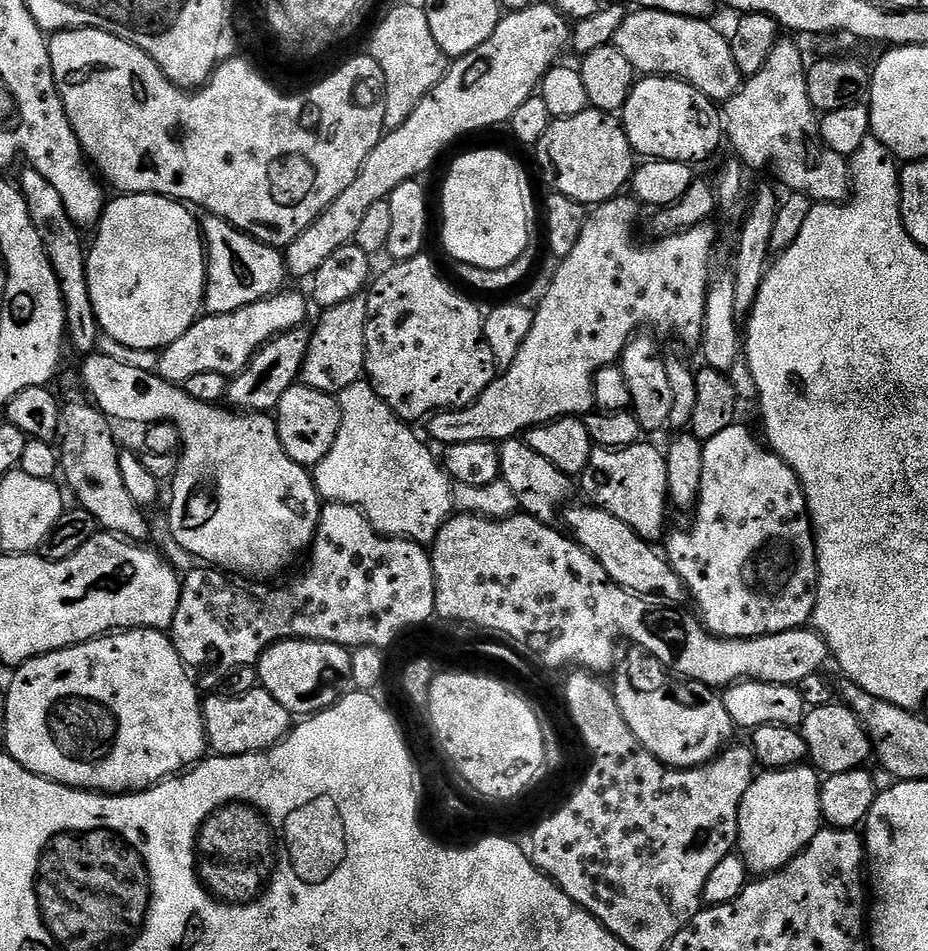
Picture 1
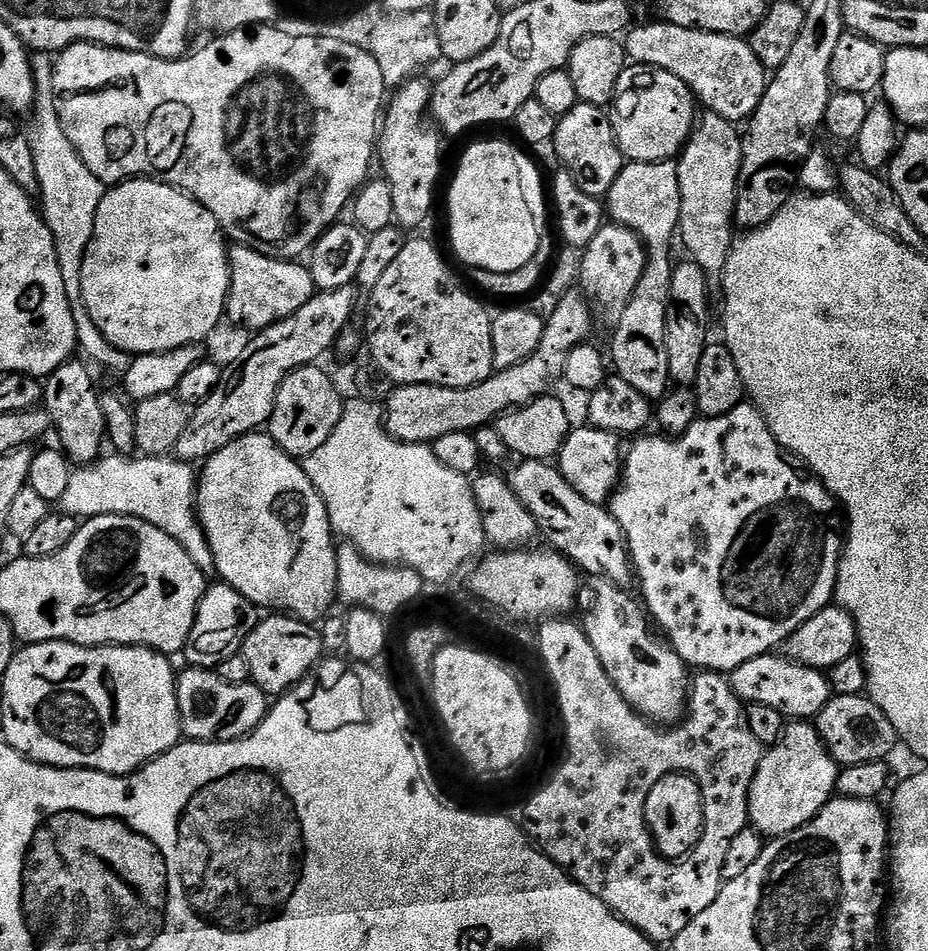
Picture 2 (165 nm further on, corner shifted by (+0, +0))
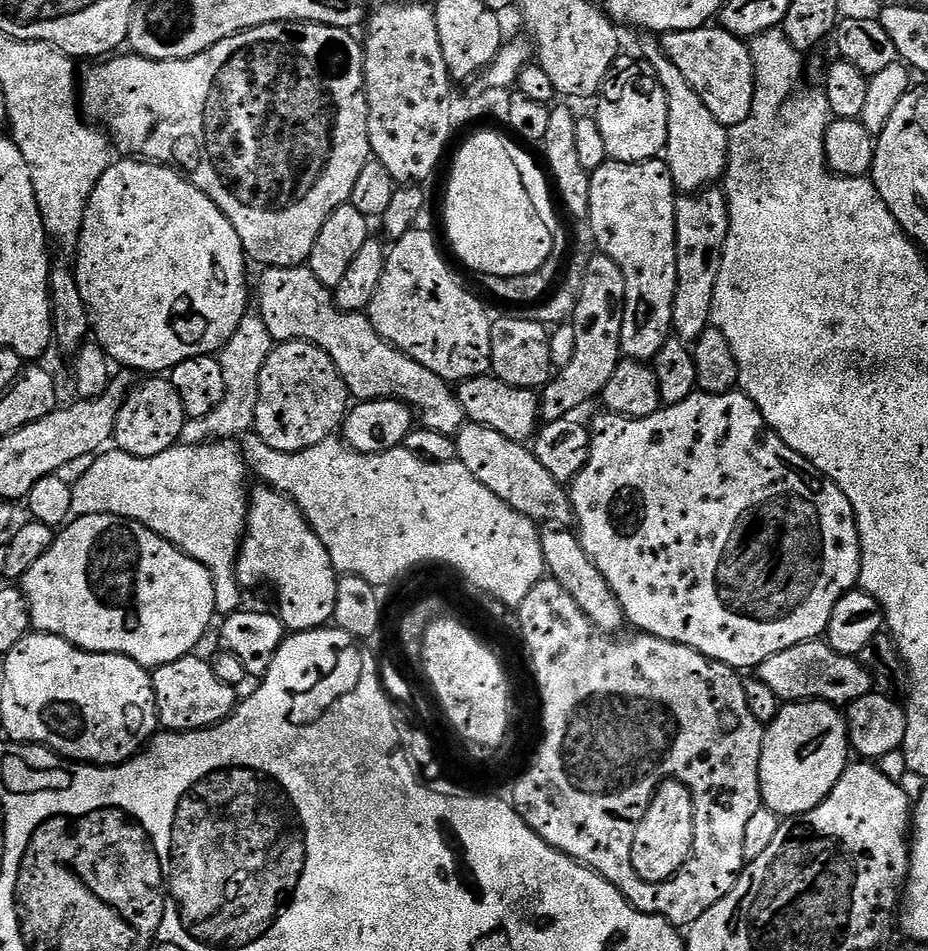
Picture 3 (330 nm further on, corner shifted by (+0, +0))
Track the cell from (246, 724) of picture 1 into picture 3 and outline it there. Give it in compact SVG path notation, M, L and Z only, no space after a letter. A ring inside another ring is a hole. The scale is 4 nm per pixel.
M200 654L183 656L178 658L178 662L166 662L166 666L155 668L152 672L152 689L160 719L159 727L170 732L201 732L204 728L213 728L231 716L238 703L237 689L226 686L226 682L219 680L214 675L211 663L207 659L203 660Z

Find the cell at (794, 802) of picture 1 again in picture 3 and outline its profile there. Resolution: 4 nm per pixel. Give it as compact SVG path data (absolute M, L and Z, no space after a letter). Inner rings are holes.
M824 700L788 702L766 726L760 759L760 799L775 816L801 816L818 807L850 763L848 721L837 705Z

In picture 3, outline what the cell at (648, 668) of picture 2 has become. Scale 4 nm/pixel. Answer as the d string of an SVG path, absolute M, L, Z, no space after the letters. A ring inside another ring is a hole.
M572 530L541 531L542 558L547 575L556 580L558 586L562 586L562 590L566 590L566 594L570 594L570 598L578 602L578 606L582 606L582 614L590 618L590 622L597 630L605 634L619 633L616 631L622 626L625 627L626 621L614 590L610 590L610 582L602 578L602 570L598 570L590 554L586 554L586 550L580 544L579 535L575 531L568 531Z

